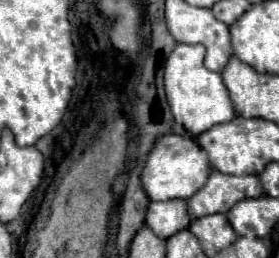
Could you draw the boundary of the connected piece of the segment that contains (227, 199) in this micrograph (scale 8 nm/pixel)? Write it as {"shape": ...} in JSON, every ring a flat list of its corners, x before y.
{"shape":[[211,171,209,181,189,201,189,213,193,217,227,213,237,201,245,197,261,197,263,185,257,175,225,175]]}

